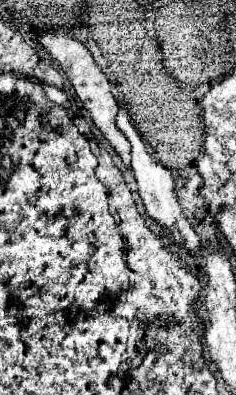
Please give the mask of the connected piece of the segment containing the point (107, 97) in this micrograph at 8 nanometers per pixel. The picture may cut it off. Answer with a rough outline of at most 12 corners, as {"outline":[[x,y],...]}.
{"outline":[[69,31],[39,43],[71,81],[103,137],[131,169],[117,101],[87,47]]}

